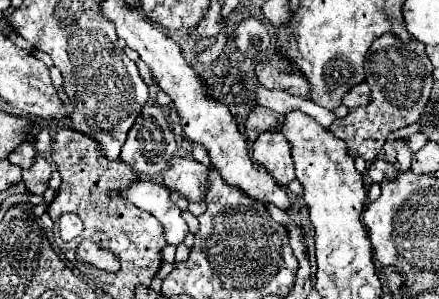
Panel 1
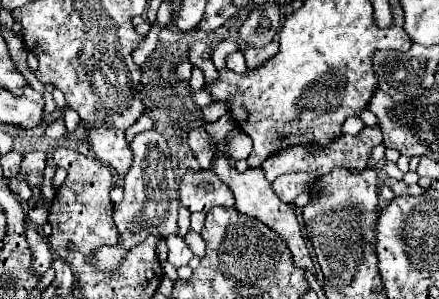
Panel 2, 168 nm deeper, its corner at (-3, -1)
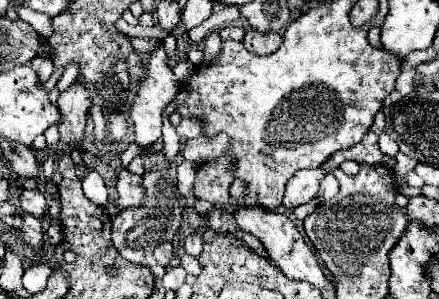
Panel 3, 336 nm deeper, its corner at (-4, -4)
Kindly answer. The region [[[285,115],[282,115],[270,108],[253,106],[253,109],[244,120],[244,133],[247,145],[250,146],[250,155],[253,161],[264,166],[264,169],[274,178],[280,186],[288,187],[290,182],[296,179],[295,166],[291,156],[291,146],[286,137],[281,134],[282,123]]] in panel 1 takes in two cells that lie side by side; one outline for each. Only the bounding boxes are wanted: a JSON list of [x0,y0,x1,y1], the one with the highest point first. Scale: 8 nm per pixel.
[[244,106,285,146],[250,131,296,187]]

